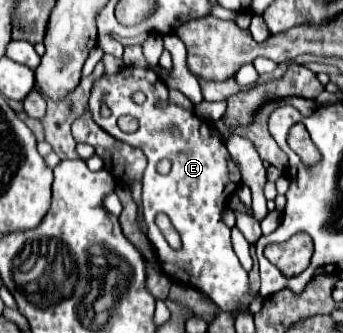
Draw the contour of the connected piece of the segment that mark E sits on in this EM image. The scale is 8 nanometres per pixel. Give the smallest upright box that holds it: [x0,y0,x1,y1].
[90,67,258,313]

